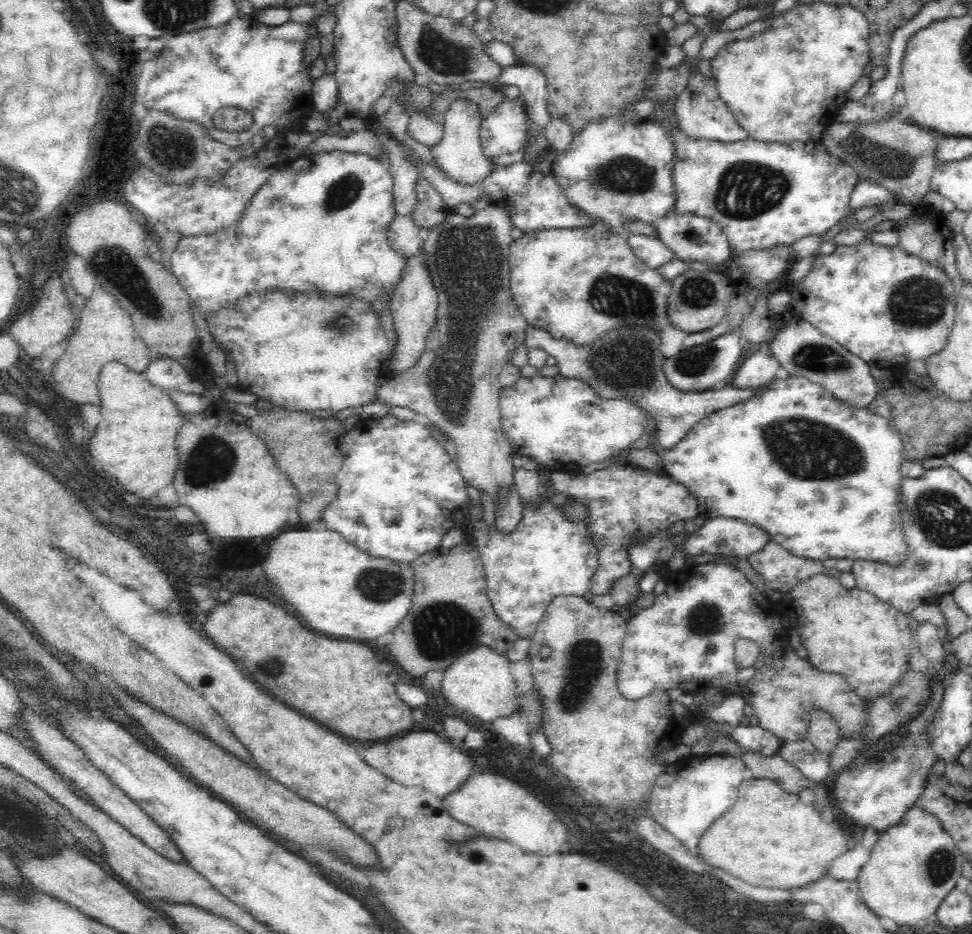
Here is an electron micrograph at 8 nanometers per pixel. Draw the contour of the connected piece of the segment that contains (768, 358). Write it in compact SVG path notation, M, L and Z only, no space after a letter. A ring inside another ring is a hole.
M760 344L760 350L748 356L732 374L734 388L758 388L762 384L770 384L774 378L782 374L782 366L778 364L770 344Z

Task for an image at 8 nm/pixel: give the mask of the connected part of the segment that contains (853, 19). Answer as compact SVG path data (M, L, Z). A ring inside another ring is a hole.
M846 2L836 4L802 4L782 12L772 24L748 38L726 44L716 58L710 60L712 74L720 98L728 104L738 124L756 142L810 142L814 130L824 132L836 122L842 104L848 102L850 88L860 80L864 66L870 62L870 22Z

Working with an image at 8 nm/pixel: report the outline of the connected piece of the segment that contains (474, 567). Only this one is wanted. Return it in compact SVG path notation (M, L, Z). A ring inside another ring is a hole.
M464 540L454 548L438 548L434 552L422 554L418 560L410 564L414 576L416 576L416 590L412 596L412 606L408 610L408 616L398 624L398 628L392 632L394 640L390 642L392 656L400 662L400 666L412 674L422 676L428 670L446 670L460 654L468 654L476 650L476 646L492 648L498 654L506 654L512 648L512 642L518 640L518 636L500 622L496 610L492 608L492 602L488 598L488 572L482 562L482 554L478 546L472 540Z

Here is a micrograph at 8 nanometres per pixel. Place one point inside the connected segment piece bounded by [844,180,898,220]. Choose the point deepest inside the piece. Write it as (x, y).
(865, 195)

